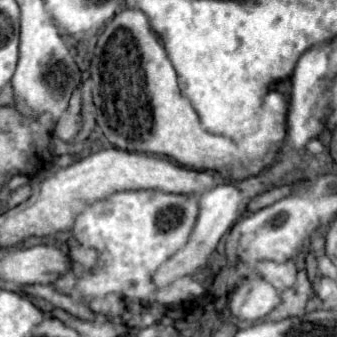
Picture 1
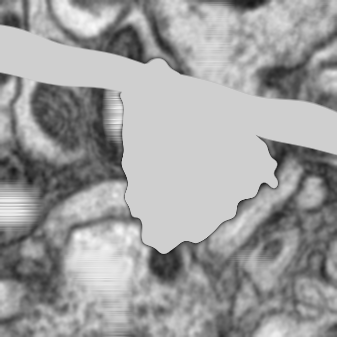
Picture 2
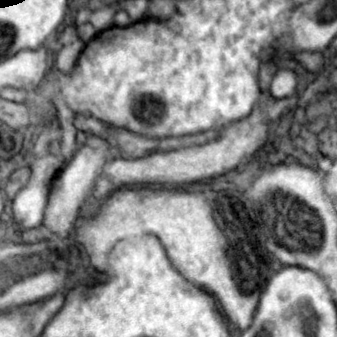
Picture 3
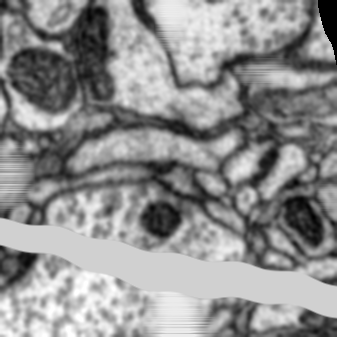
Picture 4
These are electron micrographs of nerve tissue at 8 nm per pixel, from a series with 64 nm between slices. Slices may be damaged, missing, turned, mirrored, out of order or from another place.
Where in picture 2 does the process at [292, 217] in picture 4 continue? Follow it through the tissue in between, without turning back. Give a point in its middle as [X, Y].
[316, 262]

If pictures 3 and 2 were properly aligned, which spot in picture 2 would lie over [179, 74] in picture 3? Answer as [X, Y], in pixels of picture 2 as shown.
[130, 288]

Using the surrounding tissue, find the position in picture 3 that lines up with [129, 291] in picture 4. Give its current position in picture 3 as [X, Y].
[162, 65]

